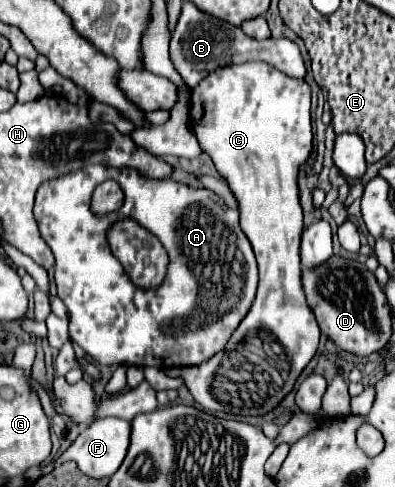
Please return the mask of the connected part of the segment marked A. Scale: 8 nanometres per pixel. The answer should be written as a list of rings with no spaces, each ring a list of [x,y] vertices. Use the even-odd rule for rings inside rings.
[[[93,164],[75,174],[65,174],[61,178],[53,178],[43,182],[37,190],[35,198],[35,220],[39,224],[41,236],[49,242],[55,254],[55,284],[57,296],[65,302],[69,310],[69,336],[75,344],[79,344],[95,362],[103,366],[197,366],[217,352],[221,352],[241,320],[247,316],[257,290],[257,262],[251,250],[251,244],[243,230],[239,228],[239,214],[233,208],[219,204],[213,198],[213,192],[207,188],[193,188],[171,178],[167,180],[151,180],[135,172],[133,168],[113,168]],[[105,178],[115,180],[125,192],[123,206],[107,216],[95,216],[89,208],[91,194],[97,184],[105,182]],[[121,218],[133,218],[143,228],[159,238],[169,254],[167,278],[159,288],[143,290],[135,286],[121,262],[113,256],[107,230]]]

